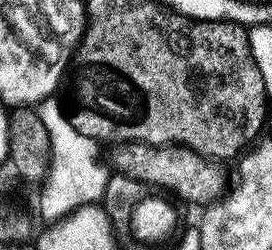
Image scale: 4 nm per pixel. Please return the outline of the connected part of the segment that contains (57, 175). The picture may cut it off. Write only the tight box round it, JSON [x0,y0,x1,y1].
[37,97,109,224]

